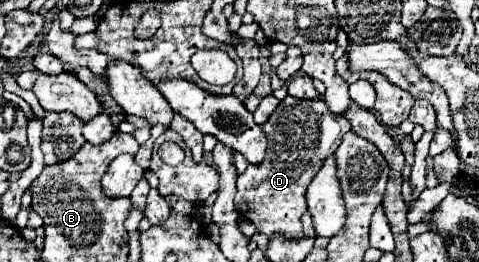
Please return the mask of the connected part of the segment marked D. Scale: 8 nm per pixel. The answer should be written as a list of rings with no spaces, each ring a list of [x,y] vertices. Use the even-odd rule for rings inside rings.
[[[287,95],[261,127],[269,139],[267,155],[259,165],[249,165],[247,171],[237,177],[235,205],[259,233],[283,233],[289,239],[299,239],[303,237],[301,215],[307,211],[307,185],[323,161],[339,147],[341,137],[349,131],[349,121],[333,115],[321,99],[303,101]]]

